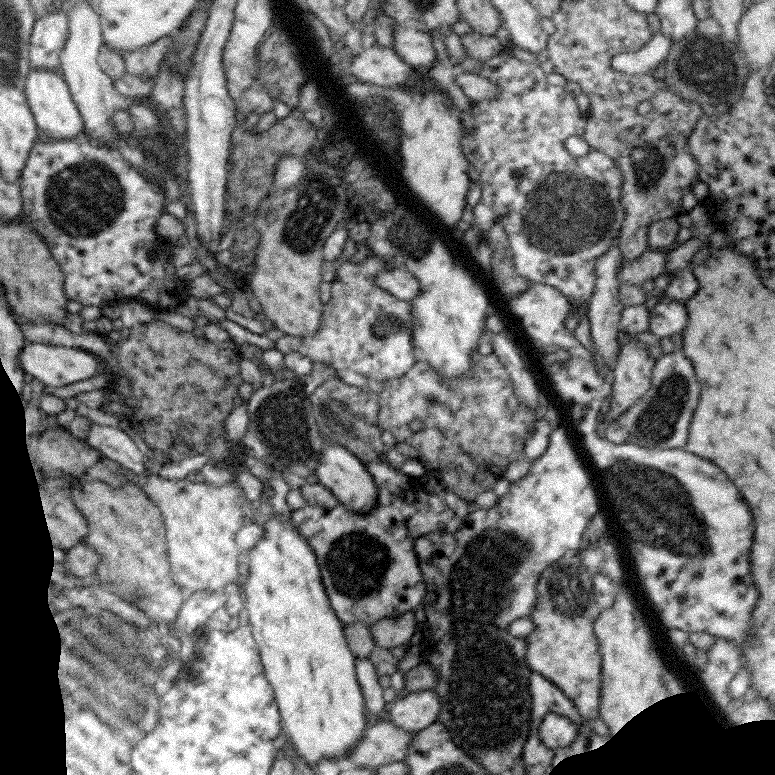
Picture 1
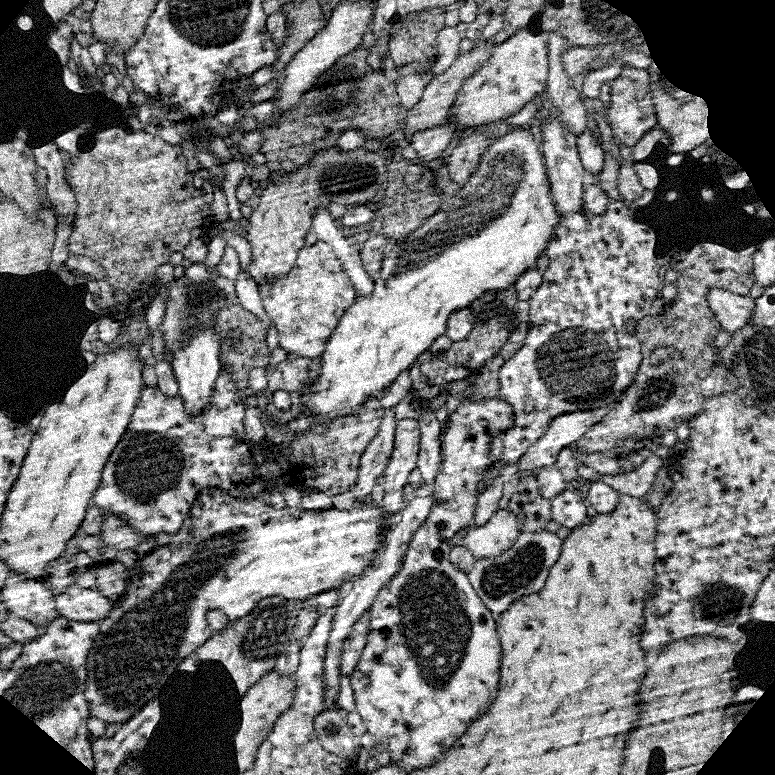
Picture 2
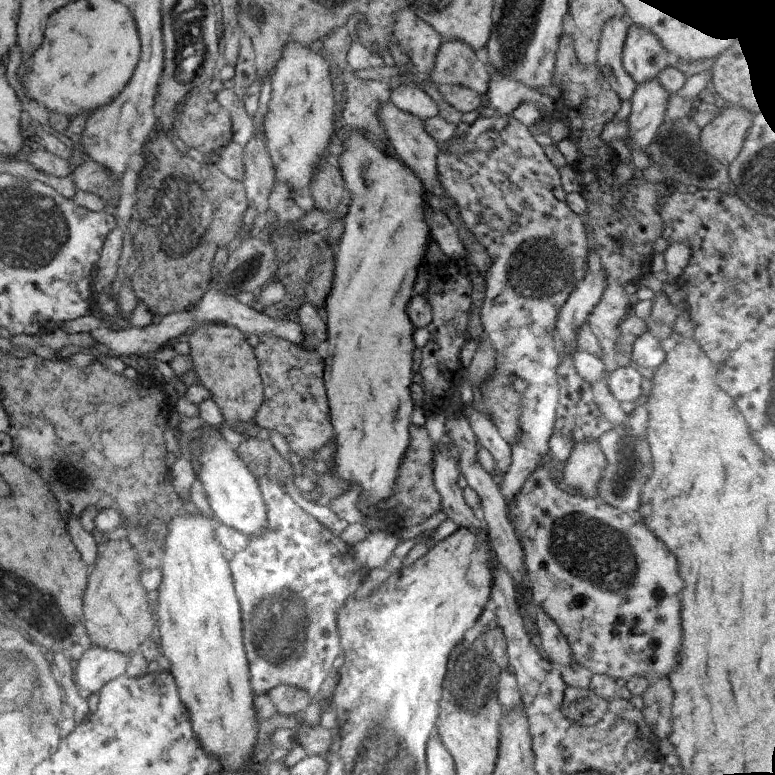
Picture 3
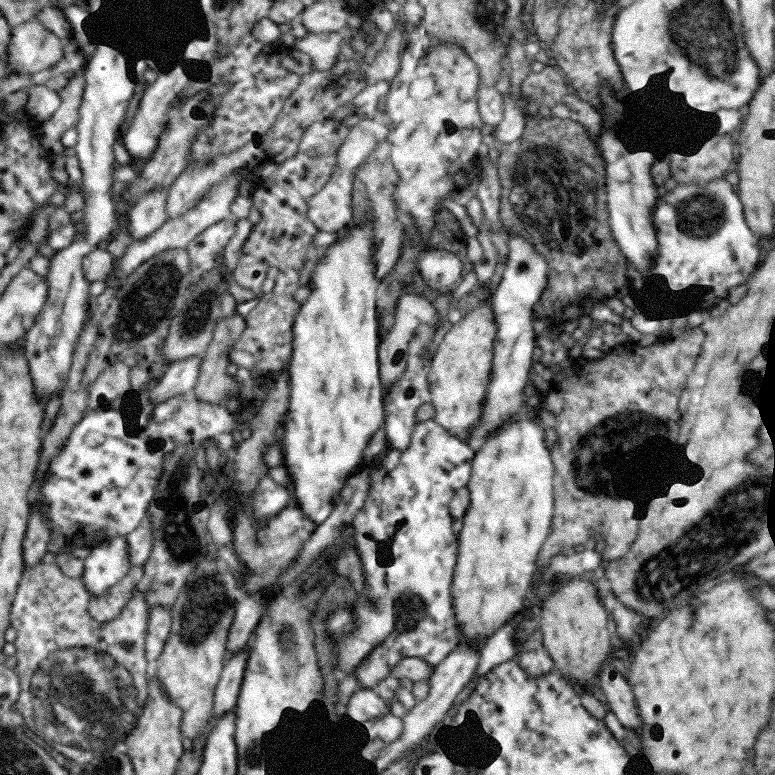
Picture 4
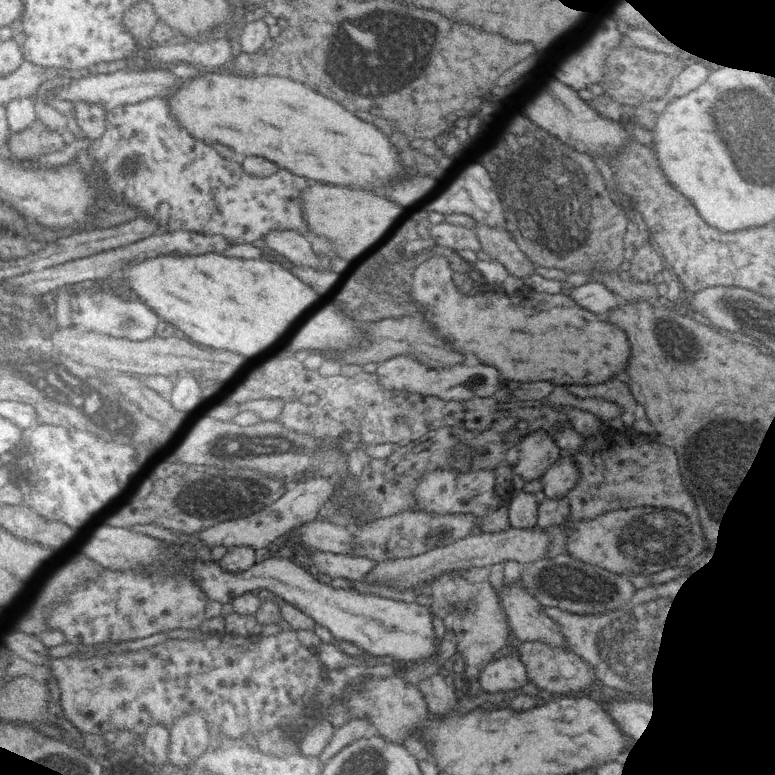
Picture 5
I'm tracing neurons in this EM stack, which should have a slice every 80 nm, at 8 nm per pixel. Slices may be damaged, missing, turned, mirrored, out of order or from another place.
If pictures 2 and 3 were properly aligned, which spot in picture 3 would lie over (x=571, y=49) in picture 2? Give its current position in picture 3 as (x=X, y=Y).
(x=331, y=30)

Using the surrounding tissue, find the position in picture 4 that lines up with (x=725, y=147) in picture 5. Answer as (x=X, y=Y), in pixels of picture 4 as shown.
(x=685, y=63)

